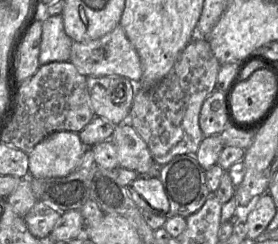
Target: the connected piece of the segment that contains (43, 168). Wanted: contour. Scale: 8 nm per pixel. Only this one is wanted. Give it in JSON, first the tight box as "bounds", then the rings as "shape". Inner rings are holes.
{"bounds":[28,132,86,178],"shape":[[[54,132],[28,154],[30,178],[65,177],[80,164],[86,147],[76,132]]]}

